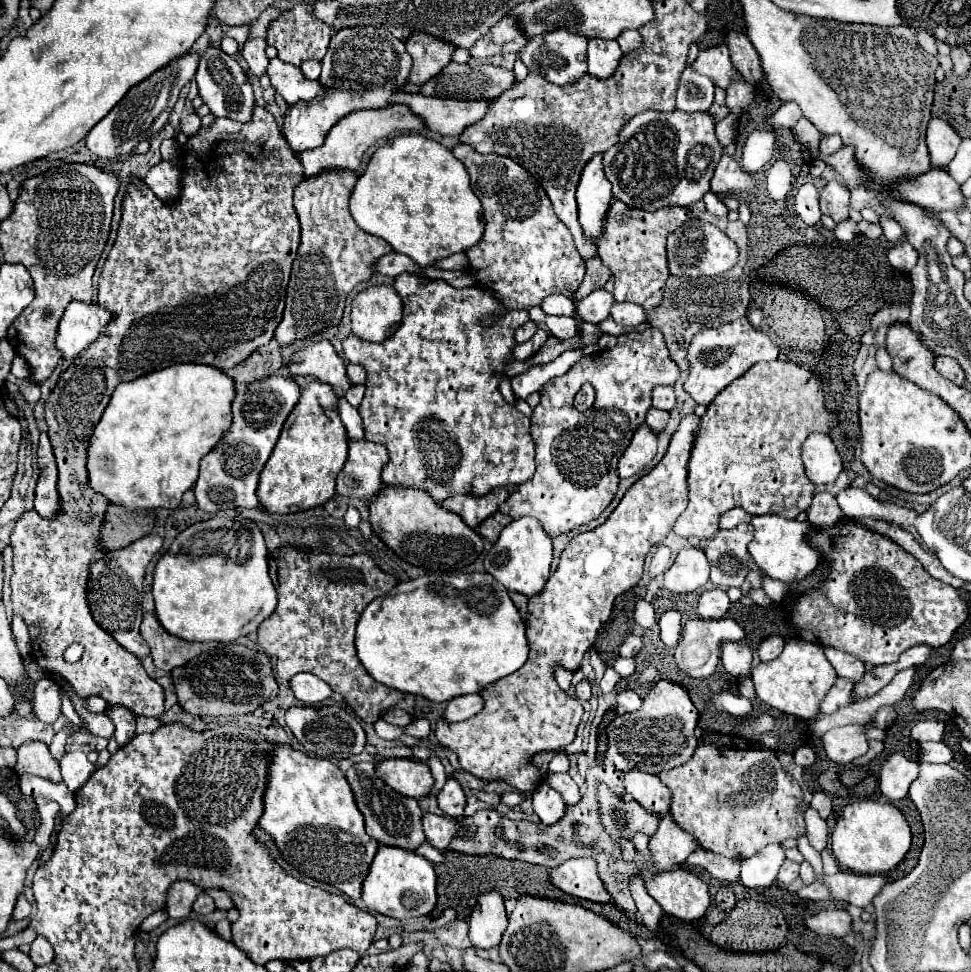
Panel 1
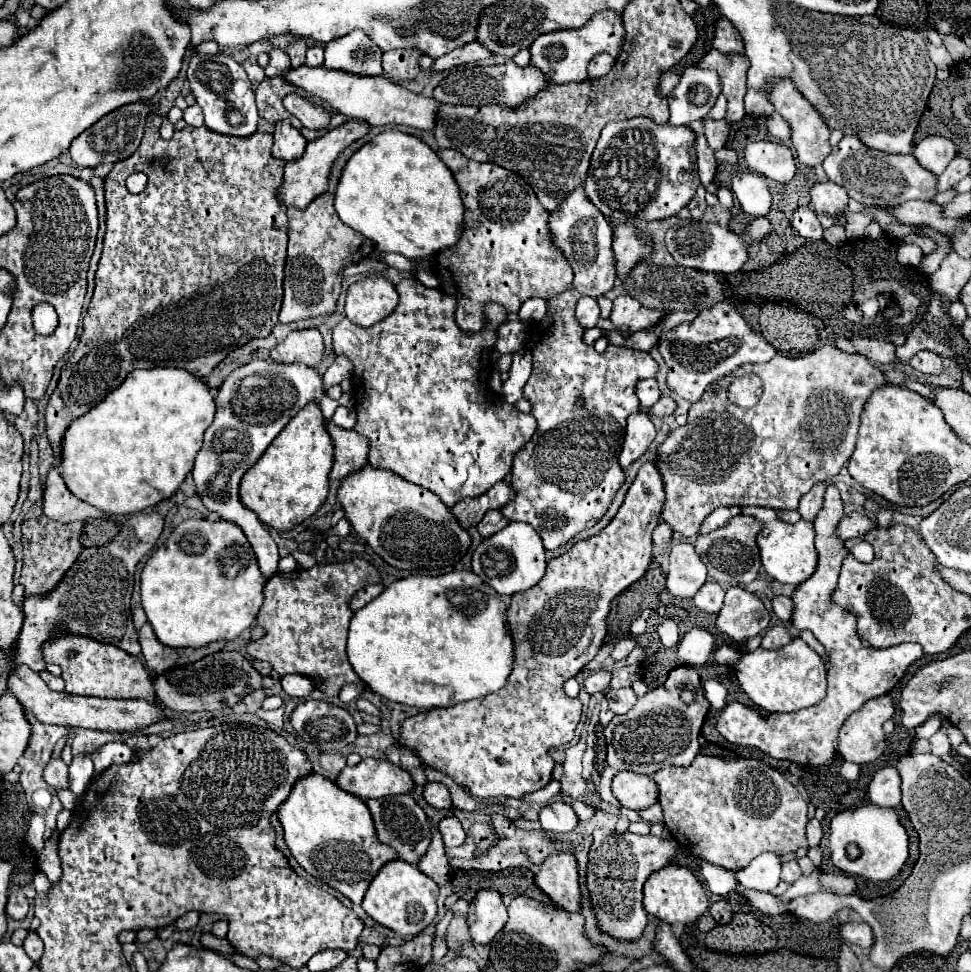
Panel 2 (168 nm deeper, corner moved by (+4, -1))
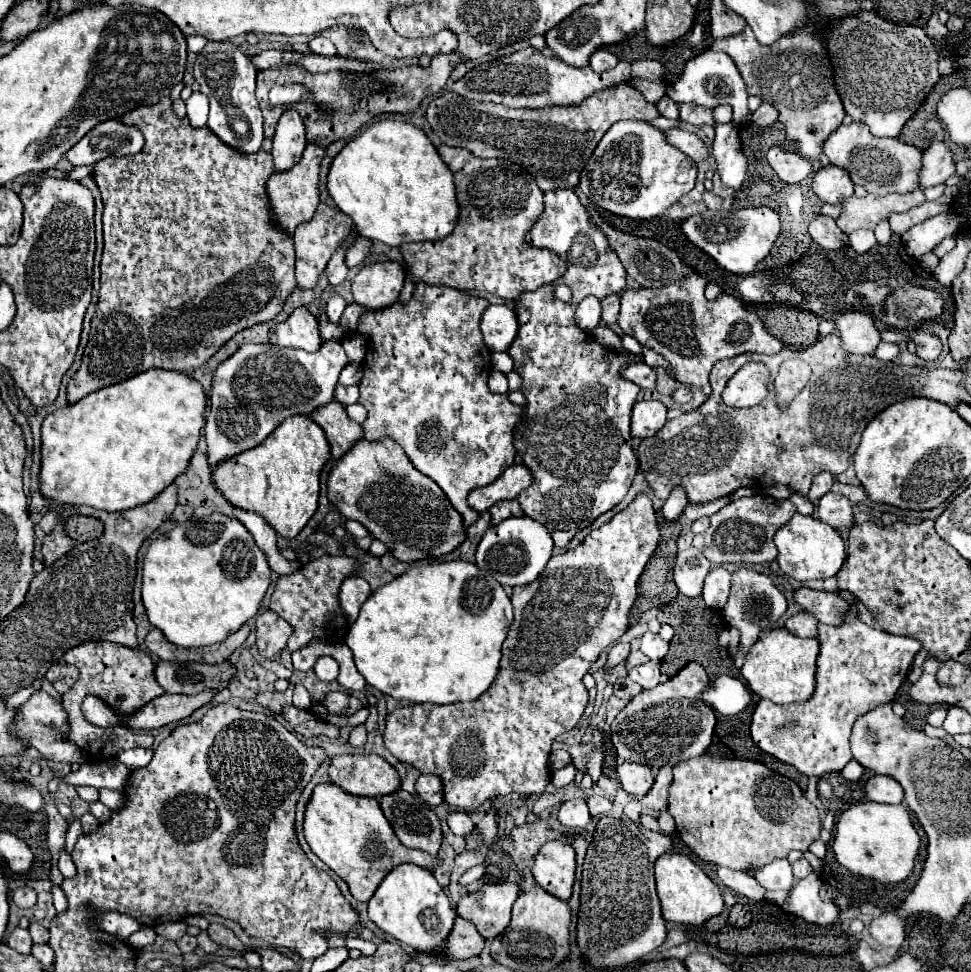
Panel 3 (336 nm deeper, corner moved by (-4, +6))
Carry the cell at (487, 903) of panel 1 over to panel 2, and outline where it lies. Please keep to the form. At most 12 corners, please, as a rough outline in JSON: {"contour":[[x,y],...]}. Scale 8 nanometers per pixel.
{"contour":[[480,890],[468,908],[474,944],[488,944],[508,914],[496,890]]}

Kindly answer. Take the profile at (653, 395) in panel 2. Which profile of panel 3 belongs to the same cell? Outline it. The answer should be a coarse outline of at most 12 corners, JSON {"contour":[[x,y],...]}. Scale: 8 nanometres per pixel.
{"contour":[[646,363],[628,365],[622,375],[642,389],[656,389],[656,373]]}

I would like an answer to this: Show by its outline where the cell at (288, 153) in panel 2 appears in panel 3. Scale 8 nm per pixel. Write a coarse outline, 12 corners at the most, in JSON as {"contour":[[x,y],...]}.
{"contour":[[294,109],[276,125],[272,145],[276,171],[296,165],[306,129]]}

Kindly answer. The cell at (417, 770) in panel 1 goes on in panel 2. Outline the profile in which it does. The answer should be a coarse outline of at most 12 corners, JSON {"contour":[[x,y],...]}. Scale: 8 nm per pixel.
{"contour":[[376,758],[336,776],[344,792],[362,800],[408,794],[406,770]]}

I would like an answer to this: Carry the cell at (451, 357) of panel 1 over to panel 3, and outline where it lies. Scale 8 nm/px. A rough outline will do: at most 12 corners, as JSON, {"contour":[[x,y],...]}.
{"contour":[[418,283],[368,311],[368,441],[392,437],[464,525],[514,463],[488,389],[490,301]]}

